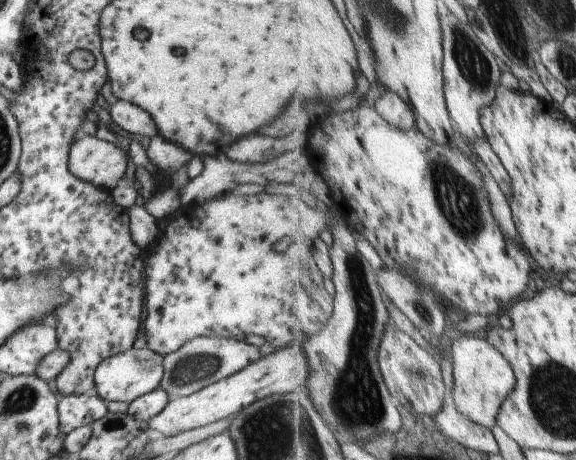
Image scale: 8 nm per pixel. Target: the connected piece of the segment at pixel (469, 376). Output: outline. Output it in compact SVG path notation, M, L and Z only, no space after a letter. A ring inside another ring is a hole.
M468 333L455 341L452 352L454 387L450 396L454 397L458 410L470 420L486 428L494 428L498 425L498 416L504 402L517 386L517 372L514 372L513 364L487 338L480 338L474 333Z

